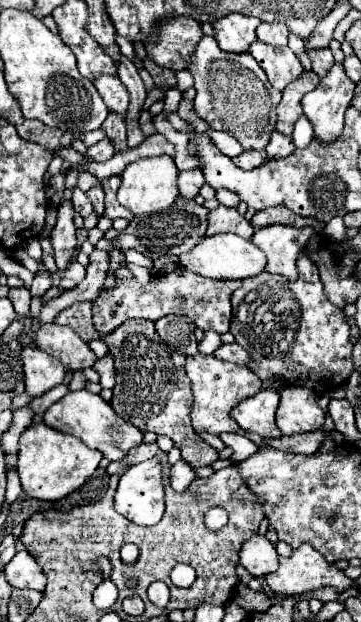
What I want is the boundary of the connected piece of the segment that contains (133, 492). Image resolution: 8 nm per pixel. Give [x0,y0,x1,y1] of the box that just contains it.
[115,460,165,526]

